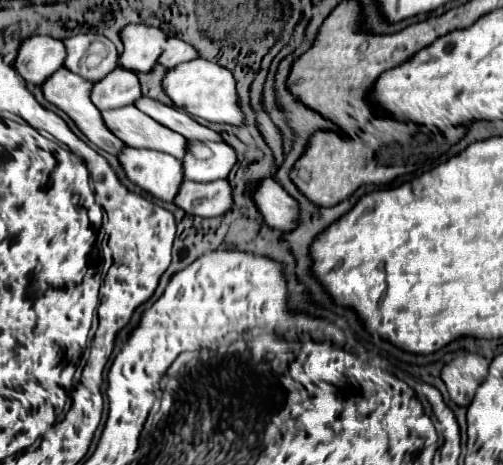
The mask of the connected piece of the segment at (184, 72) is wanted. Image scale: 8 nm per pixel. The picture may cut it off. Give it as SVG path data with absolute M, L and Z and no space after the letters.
M195 58L189 62L183 62L171 70L165 72L161 86L165 94L171 98L173 106L181 108L193 118L203 118L207 122L217 124L233 124L239 126L243 122L243 114L237 108L237 92L235 92L235 78L231 72L219 64L213 64L205 58Z

